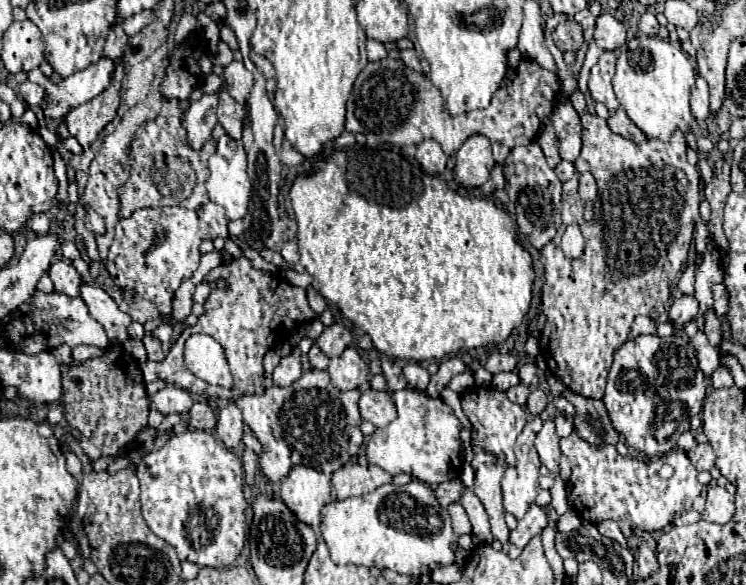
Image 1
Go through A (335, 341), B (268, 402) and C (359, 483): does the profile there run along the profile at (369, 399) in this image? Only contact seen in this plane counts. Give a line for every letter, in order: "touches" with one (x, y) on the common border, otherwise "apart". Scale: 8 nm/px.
A: apart
B: touches (358, 405)
C: apart

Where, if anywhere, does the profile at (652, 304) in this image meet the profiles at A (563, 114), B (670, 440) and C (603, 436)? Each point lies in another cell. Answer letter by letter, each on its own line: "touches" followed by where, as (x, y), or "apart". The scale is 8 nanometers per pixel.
A: touches (580, 139)
B: touches (610, 365)
C: touches (581, 394)

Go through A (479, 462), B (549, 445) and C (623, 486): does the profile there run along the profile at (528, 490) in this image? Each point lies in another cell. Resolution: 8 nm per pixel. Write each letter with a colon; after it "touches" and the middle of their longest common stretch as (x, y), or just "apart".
A: touches (501, 490)
B: touches (535, 446)
C: apart

